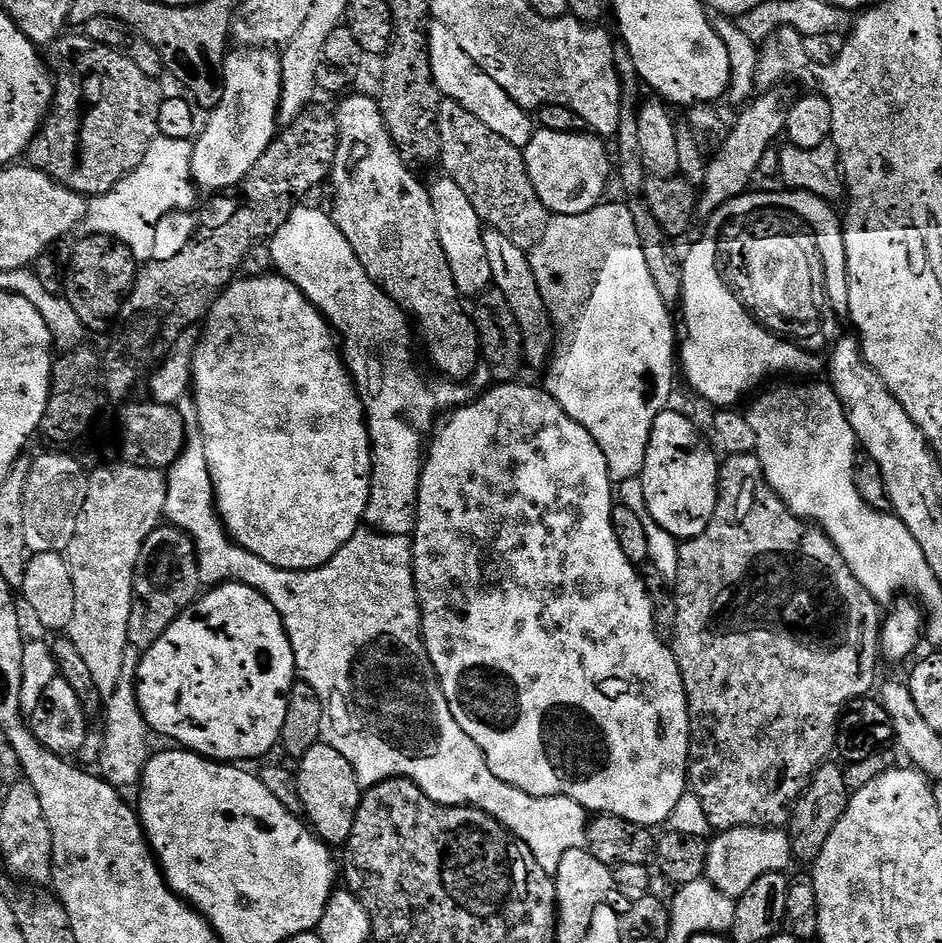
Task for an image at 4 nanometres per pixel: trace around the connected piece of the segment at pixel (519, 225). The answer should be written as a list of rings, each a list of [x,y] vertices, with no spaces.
[[[447,98],[440,101],[440,166],[448,171],[445,172],[447,179],[458,183],[458,186],[465,191],[466,198],[474,205],[481,221],[488,227],[498,230],[500,234],[505,234],[514,246],[530,252],[534,246],[542,240],[546,234],[546,226],[551,220],[551,213],[538,198],[534,184],[530,180],[529,171],[526,170],[523,151],[507,142],[506,138],[498,138],[486,122],[478,122],[466,106]]]

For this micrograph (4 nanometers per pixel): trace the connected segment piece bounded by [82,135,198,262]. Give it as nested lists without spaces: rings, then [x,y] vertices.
[[[157,136],[150,146],[146,158],[126,178],[122,178],[106,194],[93,196],[88,200],[88,212],[84,215],[82,232],[84,236],[112,236],[123,242],[138,262],[151,262],[154,256],[154,236],[162,218],[171,212],[191,209],[196,200],[197,185],[192,178],[192,140],[171,140]]]

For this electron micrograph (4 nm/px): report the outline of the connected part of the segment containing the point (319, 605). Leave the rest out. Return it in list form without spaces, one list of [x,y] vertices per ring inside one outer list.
[[[184,452],[172,463],[172,467],[167,469],[166,475],[168,489],[166,490],[164,520],[173,528],[181,528],[194,542],[201,577],[212,576],[213,581],[211,583],[216,586],[222,584],[250,586],[261,592],[274,606],[274,610],[278,610],[286,634],[290,638],[290,646],[294,650],[299,679],[310,682],[314,686],[314,690],[318,690],[324,703],[326,727],[323,739],[330,746],[334,746],[334,750],[338,750],[338,754],[342,754],[342,758],[346,758],[346,762],[350,762],[350,766],[354,766],[354,774],[358,778],[361,789],[373,788],[375,784],[381,784],[384,780],[403,778],[414,781],[434,802],[446,806],[467,804],[469,808],[482,810],[486,814],[490,814],[502,826],[506,826],[506,830],[520,839],[526,846],[530,846],[534,858],[538,858],[538,866],[542,866],[542,870],[553,874],[558,870],[558,862],[562,862],[562,854],[587,845],[590,816],[583,806],[568,796],[531,796],[506,782],[502,782],[502,778],[498,778],[492,767],[488,765],[488,759],[482,754],[482,750],[474,742],[474,738],[470,738],[470,734],[466,734],[466,730],[462,730],[462,726],[458,726],[458,722],[454,722],[454,714],[450,714],[450,702],[446,702],[446,694],[442,694],[440,679],[437,678],[434,666],[430,662],[430,654],[424,645],[424,634],[420,630],[420,599],[416,596],[416,579],[412,573],[412,540],[408,536],[388,536],[385,532],[378,532],[367,526],[361,526],[354,534],[354,538],[350,538],[350,542],[346,542],[346,546],[342,546],[342,550],[338,550],[338,554],[334,554],[334,558],[330,558],[330,562],[326,562],[324,567],[311,568],[305,572],[282,570],[278,566],[270,566],[270,562],[262,562],[262,558],[250,554],[250,550],[246,550],[230,539],[228,529],[225,528],[223,520],[220,519],[220,513],[216,510],[216,491],[212,485],[212,471],[208,465],[208,456],[200,456],[200,452]]]

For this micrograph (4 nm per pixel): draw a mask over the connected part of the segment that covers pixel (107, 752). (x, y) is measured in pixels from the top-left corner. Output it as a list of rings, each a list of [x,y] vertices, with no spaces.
[[[128,647],[124,655],[122,678],[118,678],[114,694],[106,698],[106,707],[102,712],[102,720],[105,720],[105,724],[102,725],[104,749],[100,755],[98,772],[107,784],[117,790],[135,789],[139,785],[150,755],[148,744],[144,741],[144,732],[146,733],[144,715],[136,697],[136,666],[140,663],[141,655],[141,649]]]

